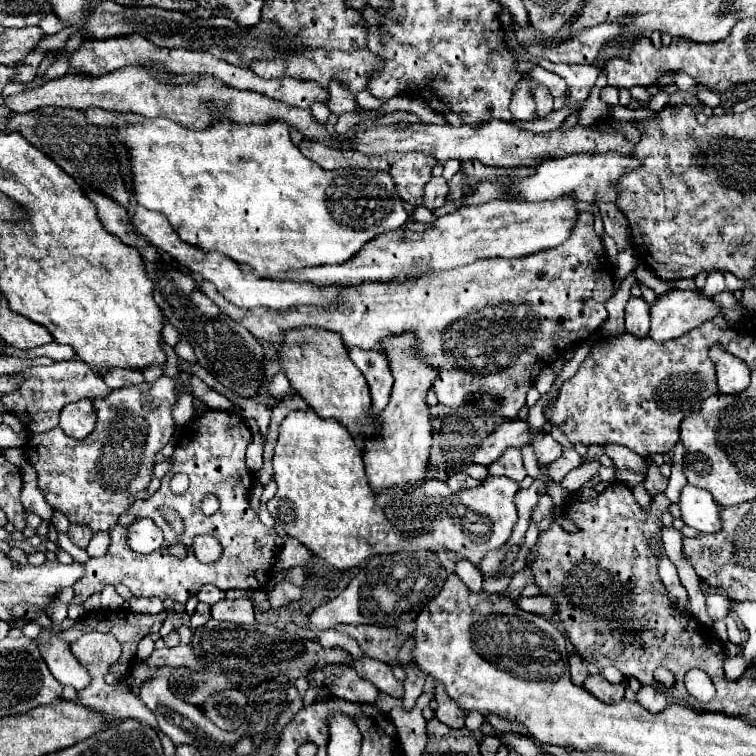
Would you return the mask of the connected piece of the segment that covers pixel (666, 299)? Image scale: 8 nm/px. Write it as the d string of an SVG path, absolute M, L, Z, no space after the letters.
M672 290L650 304L650 314L650 338L654 342L666 342L680 338L714 316L722 316L722 310L712 298L704 298L700 292Z

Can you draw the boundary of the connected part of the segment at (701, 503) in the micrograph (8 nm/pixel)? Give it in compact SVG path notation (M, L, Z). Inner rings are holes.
M686 484L680 492L680 512L684 524L696 528L702 534L712 534L722 528L720 506L704 488Z

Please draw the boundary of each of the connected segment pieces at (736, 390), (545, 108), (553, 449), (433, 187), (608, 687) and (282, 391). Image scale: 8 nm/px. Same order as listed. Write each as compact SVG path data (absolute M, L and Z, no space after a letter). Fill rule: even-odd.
M712 346L712 348L714 350L710 356L716 364L718 392L720 394L740 394L742 390L746 390L750 386L748 366L740 358L720 350L720 346Z
M538 86L534 90L536 100L536 118L546 118L552 112L552 94L546 86Z
M544 434L544 436L536 438L534 452L536 452L538 462L550 464L550 462L554 462L554 460L560 458L560 444L550 434Z
M432 177L424 188L424 206L428 210L436 210L446 202L448 196L448 182L442 177Z
M602 674L596 676L588 676L584 680L584 688L588 692L592 692L592 696L596 696L598 700L602 700L604 704L612 704L612 702L620 702L624 698L624 686L622 684L612 684L608 682Z
M278 372L272 380L270 380L270 394L274 396L274 398L284 398L284 396L288 396L290 394L290 382L288 382L288 378L282 374L282 372Z

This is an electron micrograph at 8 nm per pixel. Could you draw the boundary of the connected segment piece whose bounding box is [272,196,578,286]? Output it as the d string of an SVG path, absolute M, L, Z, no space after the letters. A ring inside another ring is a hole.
M564 196L554 202L516 202L516 200L492 200L480 206L462 206L452 214L436 218L430 224L408 220L400 230L392 234L380 234L344 264L316 266L308 270L292 270L288 274L276 274L272 280L316 282L316 286L360 286L364 282L388 284L400 274L408 276L418 266L420 274L426 268L436 272L466 266L480 258L522 258L536 254L536 250L548 250L566 242L572 226L576 224L574 198Z

